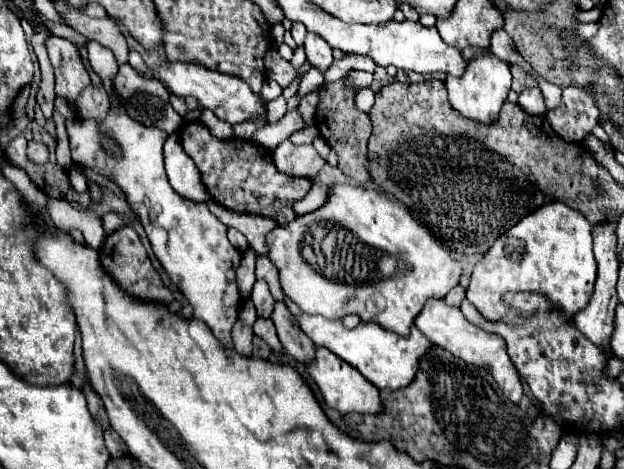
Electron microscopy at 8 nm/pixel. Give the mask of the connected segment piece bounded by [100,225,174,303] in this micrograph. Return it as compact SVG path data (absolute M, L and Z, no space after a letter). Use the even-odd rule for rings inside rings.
M130 225L122 227L106 237L106 241L100 247L100 263L102 263L104 271L116 281L116 285L132 297L138 297L142 301L156 301L156 303L170 303L174 299L170 289L164 287L160 275L152 267L150 257L146 253L138 233Z

